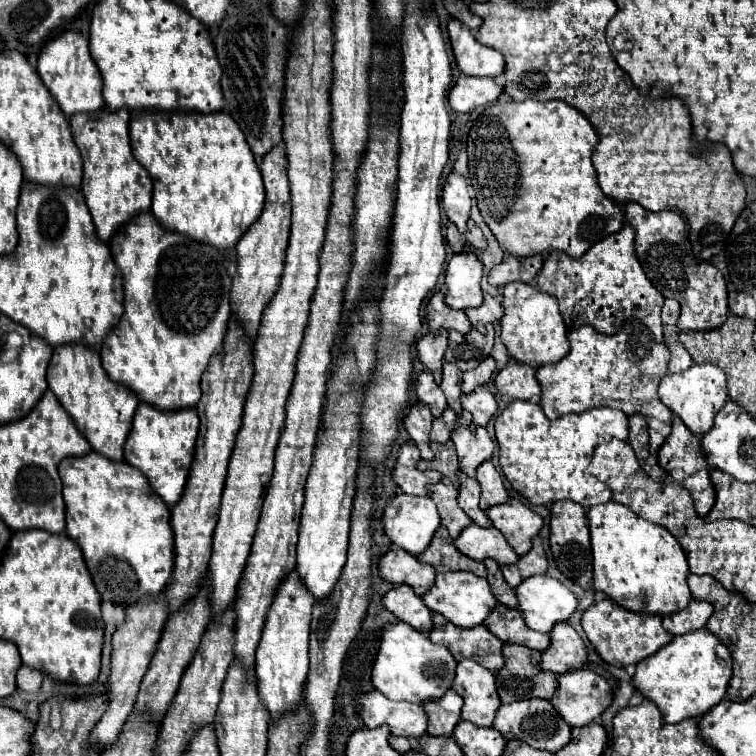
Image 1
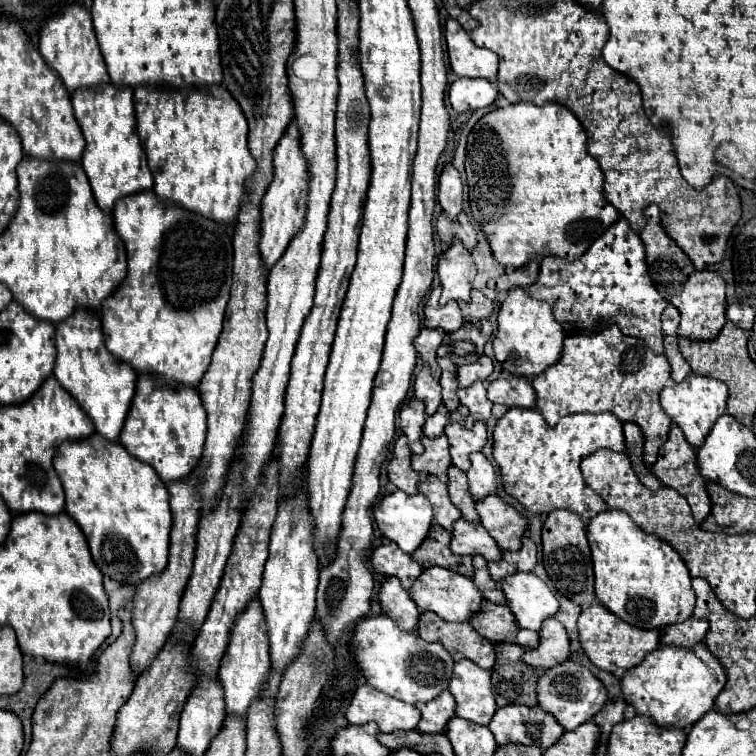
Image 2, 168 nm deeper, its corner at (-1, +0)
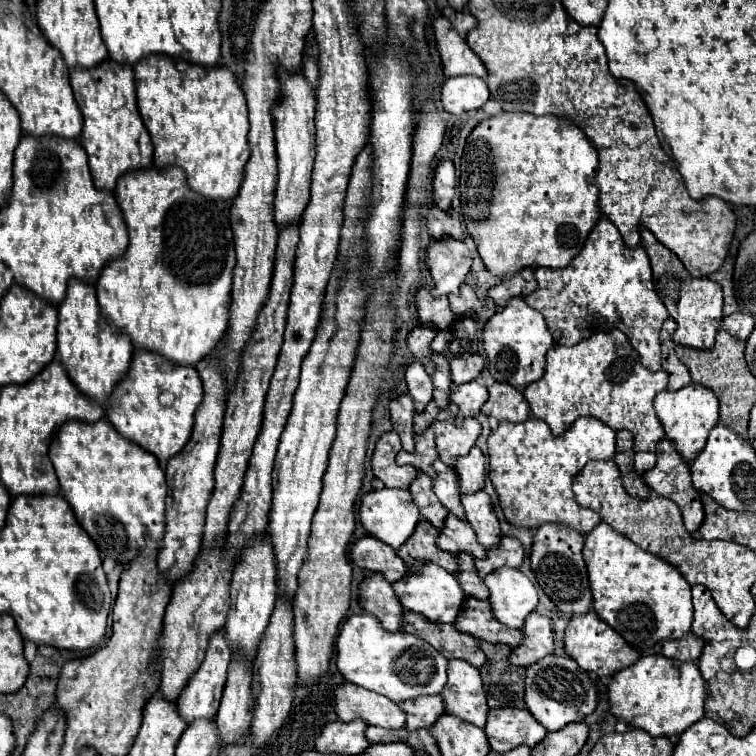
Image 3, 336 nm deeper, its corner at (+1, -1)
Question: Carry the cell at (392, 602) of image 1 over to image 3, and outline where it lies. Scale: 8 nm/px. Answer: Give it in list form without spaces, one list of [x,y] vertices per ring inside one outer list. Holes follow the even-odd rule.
[[[372,574],[360,584],[360,604],[366,612],[374,614],[386,630],[396,632],[402,628],[402,604],[394,594],[392,584],[382,574]]]

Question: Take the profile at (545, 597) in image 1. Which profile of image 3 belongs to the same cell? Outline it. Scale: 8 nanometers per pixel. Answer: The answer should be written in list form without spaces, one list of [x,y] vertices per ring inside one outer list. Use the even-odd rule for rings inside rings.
[[[498,568],[484,578],[490,590],[490,606],[494,616],[510,626],[522,628],[528,614],[538,606],[538,592],[534,584],[518,568]]]

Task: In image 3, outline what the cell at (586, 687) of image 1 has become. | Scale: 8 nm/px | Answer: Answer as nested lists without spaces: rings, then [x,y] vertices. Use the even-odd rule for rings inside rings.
[[[550,654],[526,670],[526,706],[548,732],[562,730],[572,722],[582,722],[596,710],[596,704],[598,692],[592,678],[572,658]]]

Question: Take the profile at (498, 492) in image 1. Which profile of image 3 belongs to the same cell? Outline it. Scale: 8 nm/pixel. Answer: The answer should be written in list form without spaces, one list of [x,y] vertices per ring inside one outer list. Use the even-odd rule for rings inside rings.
[[[474,446],[470,450],[470,454],[458,458],[456,472],[458,472],[458,480],[460,480],[460,492],[464,496],[482,490],[484,480],[486,480],[486,460],[484,460],[484,454],[480,452],[480,448]]]

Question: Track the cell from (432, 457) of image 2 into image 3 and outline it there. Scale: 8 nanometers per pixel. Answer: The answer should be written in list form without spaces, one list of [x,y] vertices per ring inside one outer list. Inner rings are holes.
[[[428,428],[428,430],[424,430],[422,434],[416,434],[414,442],[416,442],[416,452],[408,454],[408,452],[402,450],[402,452],[398,454],[396,462],[398,462],[398,464],[410,464],[410,466],[414,466],[416,470],[422,470],[422,472],[430,474],[432,478],[436,478],[436,470],[432,468],[432,464],[434,464],[440,456],[438,456],[436,442],[434,442],[434,430]]]

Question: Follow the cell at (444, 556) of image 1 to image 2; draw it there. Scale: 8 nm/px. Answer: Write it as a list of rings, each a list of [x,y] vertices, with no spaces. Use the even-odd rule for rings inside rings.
[[[432,525],[428,531],[428,537],[422,541],[422,545],[410,555],[420,567],[432,567],[440,565],[450,571],[456,571],[464,577],[474,575],[472,557],[456,555],[450,551],[450,533],[442,529],[440,525]]]

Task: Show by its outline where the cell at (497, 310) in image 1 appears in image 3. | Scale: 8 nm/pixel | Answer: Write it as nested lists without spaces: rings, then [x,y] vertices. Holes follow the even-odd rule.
[[[462,284],[458,296],[450,296],[450,304],[458,316],[476,316],[482,308],[482,302],[476,298],[474,290],[468,284]]]

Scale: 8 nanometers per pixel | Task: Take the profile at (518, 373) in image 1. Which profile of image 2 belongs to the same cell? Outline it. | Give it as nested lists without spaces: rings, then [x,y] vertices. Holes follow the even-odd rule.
[[[506,375],[490,383],[488,387],[488,399],[492,403],[502,403],[508,409],[520,407],[520,409],[532,409],[536,401],[536,393],[532,385],[524,377]]]

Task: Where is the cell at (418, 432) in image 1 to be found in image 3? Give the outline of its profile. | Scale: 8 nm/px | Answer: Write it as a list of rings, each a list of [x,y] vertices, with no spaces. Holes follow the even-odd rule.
[[[398,396],[390,402],[390,418],[392,418],[394,430],[400,434],[400,440],[406,452],[414,452],[414,430],[412,430],[414,414],[416,414],[416,408],[410,396]]]

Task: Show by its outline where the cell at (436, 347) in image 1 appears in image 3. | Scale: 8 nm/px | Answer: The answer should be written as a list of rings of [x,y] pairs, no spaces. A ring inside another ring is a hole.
[[[416,326],[410,334],[408,334],[408,350],[416,356],[416,360],[420,360],[426,368],[426,372],[432,376],[436,366],[432,362],[432,350],[430,350],[430,342],[434,340],[438,330],[432,330],[430,326]]]

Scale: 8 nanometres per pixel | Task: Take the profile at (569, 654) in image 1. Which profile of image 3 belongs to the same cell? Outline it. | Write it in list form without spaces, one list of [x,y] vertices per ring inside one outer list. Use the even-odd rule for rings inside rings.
[[[538,612],[530,614],[530,618],[526,618],[526,624],[522,626],[522,632],[522,646],[516,646],[510,654],[510,662],[514,666],[528,668],[544,656],[554,654],[554,624],[548,616],[542,616]]]

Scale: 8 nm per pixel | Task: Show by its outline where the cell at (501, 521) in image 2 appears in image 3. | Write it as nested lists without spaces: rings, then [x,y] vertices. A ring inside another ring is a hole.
[[[480,490],[478,494],[462,496],[462,504],[464,504],[464,510],[466,510],[466,520],[476,530],[478,542],[484,548],[498,546],[500,540],[502,540],[502,530],[500,530],[498,516],[492,508],[490,496],[484,490]]]

